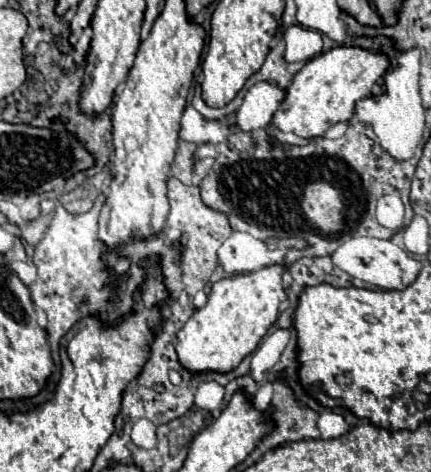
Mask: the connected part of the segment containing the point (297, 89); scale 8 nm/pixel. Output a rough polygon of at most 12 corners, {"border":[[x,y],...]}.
{"border":[[335,47],[285,89],[271,127],[301,139],[351,121],[385,55]]}

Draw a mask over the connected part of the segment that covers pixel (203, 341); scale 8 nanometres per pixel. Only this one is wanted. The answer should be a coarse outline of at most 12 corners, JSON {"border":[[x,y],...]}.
{"border":[[275,265],[221,279],[177,333],[191,373],[229,373],[277,321]]}

